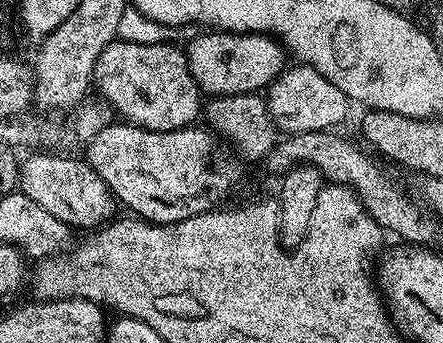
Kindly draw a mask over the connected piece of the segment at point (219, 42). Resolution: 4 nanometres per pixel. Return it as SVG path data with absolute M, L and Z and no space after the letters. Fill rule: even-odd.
M208 30L191 44L186 44L187 68L197 81L199 90L207 97L259 93L288 66L289 55L284 44L266 33L236 33Z

